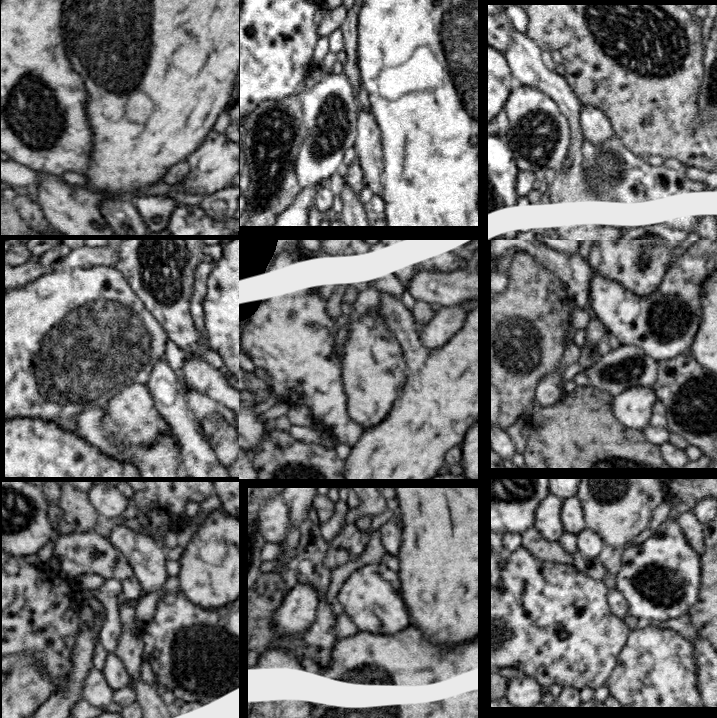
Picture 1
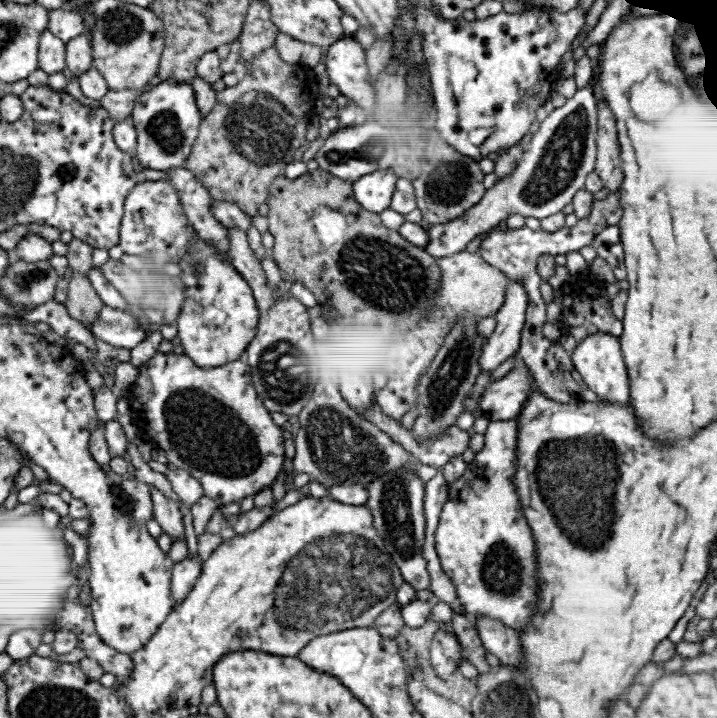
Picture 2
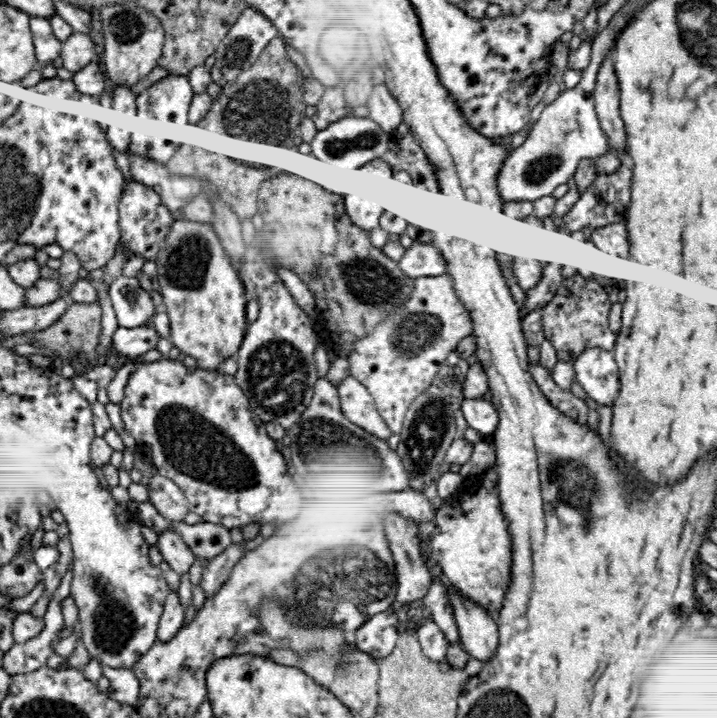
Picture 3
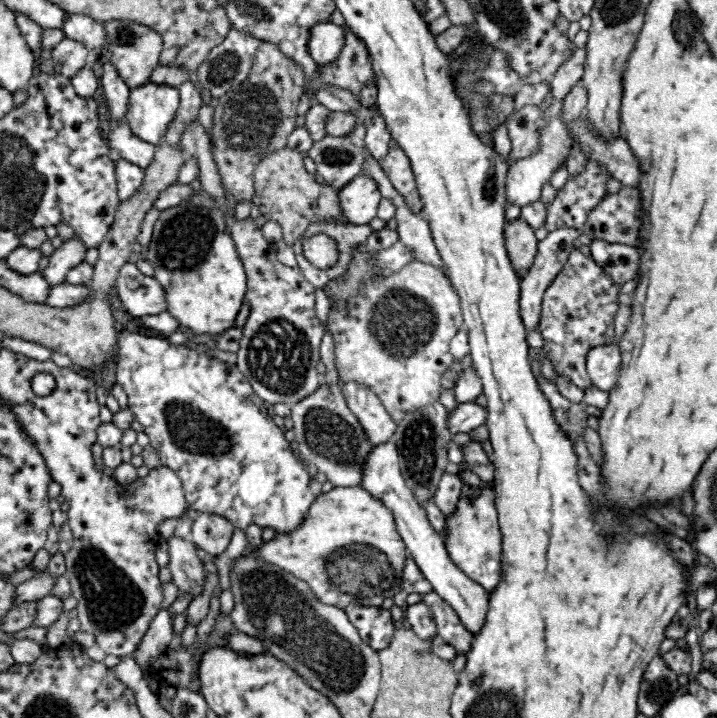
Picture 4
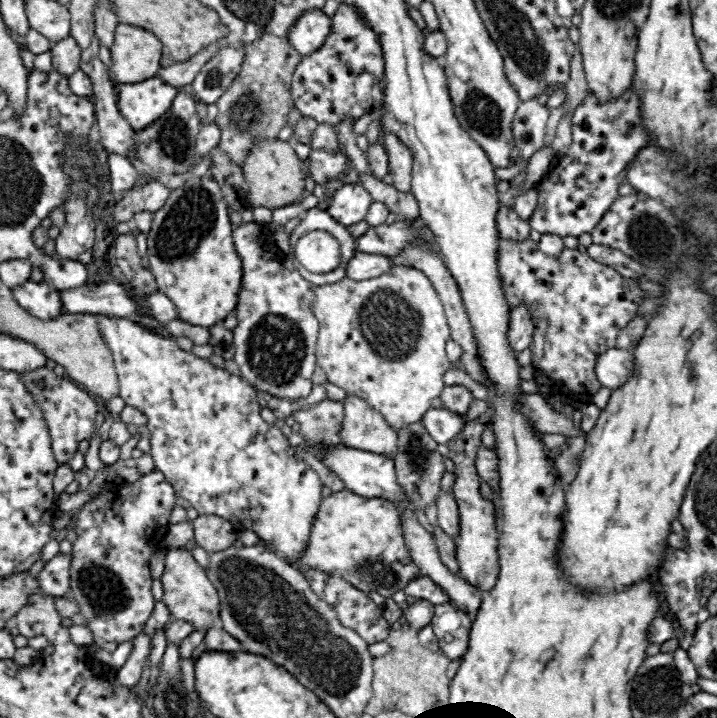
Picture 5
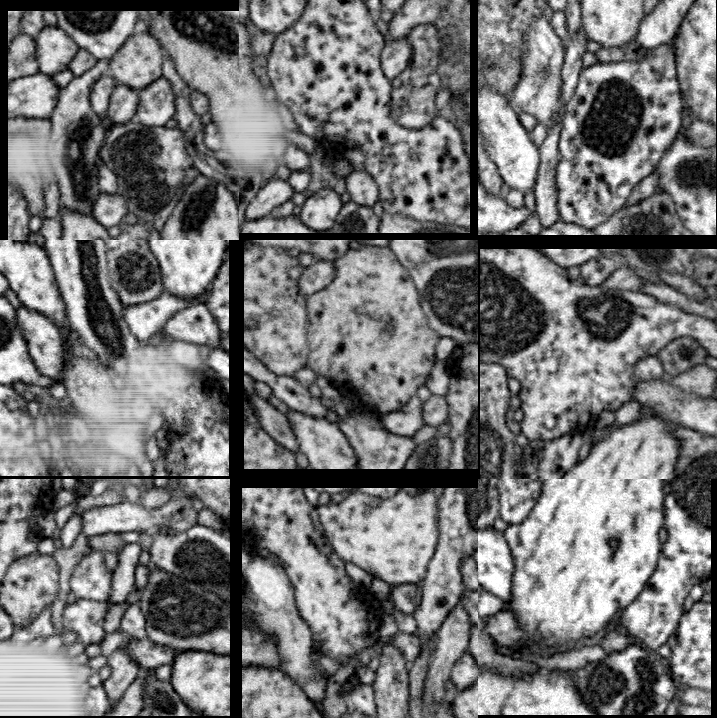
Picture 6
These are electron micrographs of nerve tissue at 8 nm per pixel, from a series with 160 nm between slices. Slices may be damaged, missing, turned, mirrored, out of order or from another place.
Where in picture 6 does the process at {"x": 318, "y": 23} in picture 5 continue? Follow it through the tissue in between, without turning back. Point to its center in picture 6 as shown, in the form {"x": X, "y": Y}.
{"x": 274, "y": 3}

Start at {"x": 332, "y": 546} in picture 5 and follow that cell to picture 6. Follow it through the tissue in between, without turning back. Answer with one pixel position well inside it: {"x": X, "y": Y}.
{"x": 393, "y": 539}

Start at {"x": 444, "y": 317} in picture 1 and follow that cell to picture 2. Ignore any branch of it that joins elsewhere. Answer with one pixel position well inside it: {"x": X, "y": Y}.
{"x": 184, "y": 575}

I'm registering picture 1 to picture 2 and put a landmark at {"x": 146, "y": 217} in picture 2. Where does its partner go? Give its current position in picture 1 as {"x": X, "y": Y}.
{"x": 633, "y": 662}

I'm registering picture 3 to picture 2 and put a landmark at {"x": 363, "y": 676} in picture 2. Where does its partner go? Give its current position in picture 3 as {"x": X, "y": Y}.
{"x": 361, "y": 682}

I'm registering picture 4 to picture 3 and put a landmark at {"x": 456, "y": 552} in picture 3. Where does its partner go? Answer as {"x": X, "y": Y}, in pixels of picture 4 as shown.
{"x": 458, "y": 546}

